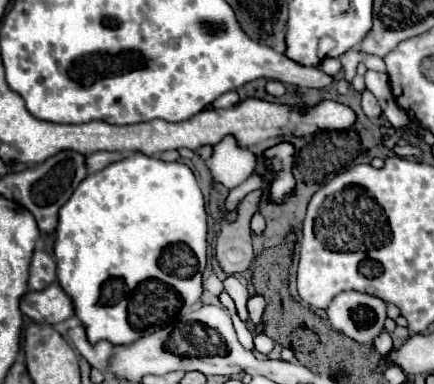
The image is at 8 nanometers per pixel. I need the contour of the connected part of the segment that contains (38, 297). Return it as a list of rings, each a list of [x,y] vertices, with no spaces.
[[[51,283],[43,291],[27,291],[19,301],[21,313],[37,323],[49,323],[57,325],[59,321],[65,321],[73,317],[73,305],[71,299],[65,295],[65,291]]]

